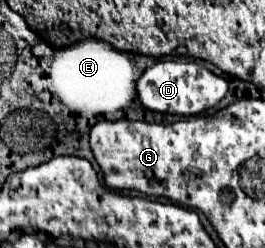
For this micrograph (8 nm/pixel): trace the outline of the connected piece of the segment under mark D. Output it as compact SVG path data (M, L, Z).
M171 60L155 62L137 80L139 100L145 108L179 116L195 116L207 108L213 108L227 94L227 90L229 90L227 80L215 76L211 70L207 70L197 62L171 62Z

